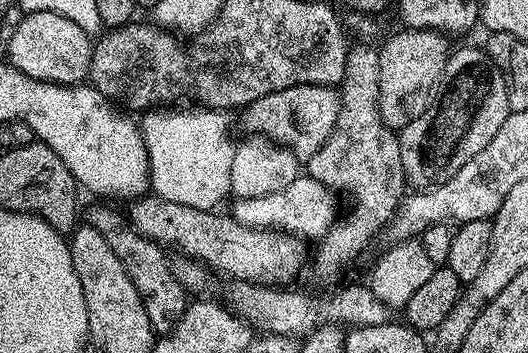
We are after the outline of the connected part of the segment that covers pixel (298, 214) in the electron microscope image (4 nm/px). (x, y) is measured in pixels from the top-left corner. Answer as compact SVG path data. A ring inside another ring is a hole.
M299 174L291 186L275 190L275 194L263 194L259 198L237 198L232 202L231 214L243 226L265 228L279 232L288 232L302 238L320 238L338 219L337 204L333 201L334 193L308 174Z

